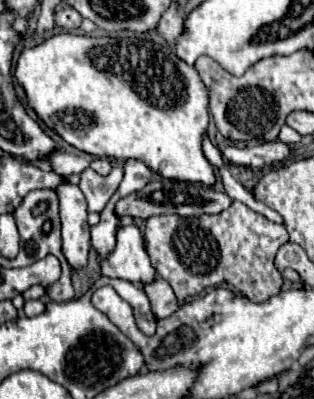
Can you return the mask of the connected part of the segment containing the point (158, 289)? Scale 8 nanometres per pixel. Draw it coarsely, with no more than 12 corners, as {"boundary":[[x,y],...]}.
{"boundary":[[160,276],[144,284],[158,320],[180,308],[170,284]]}

